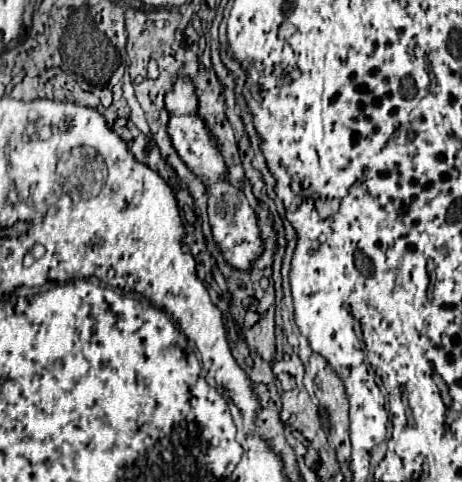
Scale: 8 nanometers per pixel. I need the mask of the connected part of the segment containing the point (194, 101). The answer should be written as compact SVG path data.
M175 82L169 90L169 138L179 158L207 186L208 218L213 226L213 238L221 246L225 260L239 270L247 270L251 260L255 260L255 256L263 252L257 214L251 210L245 194L227 182L225 160L215 142L215 136L211 134L209 124L199 116L199 96L191 82Z

